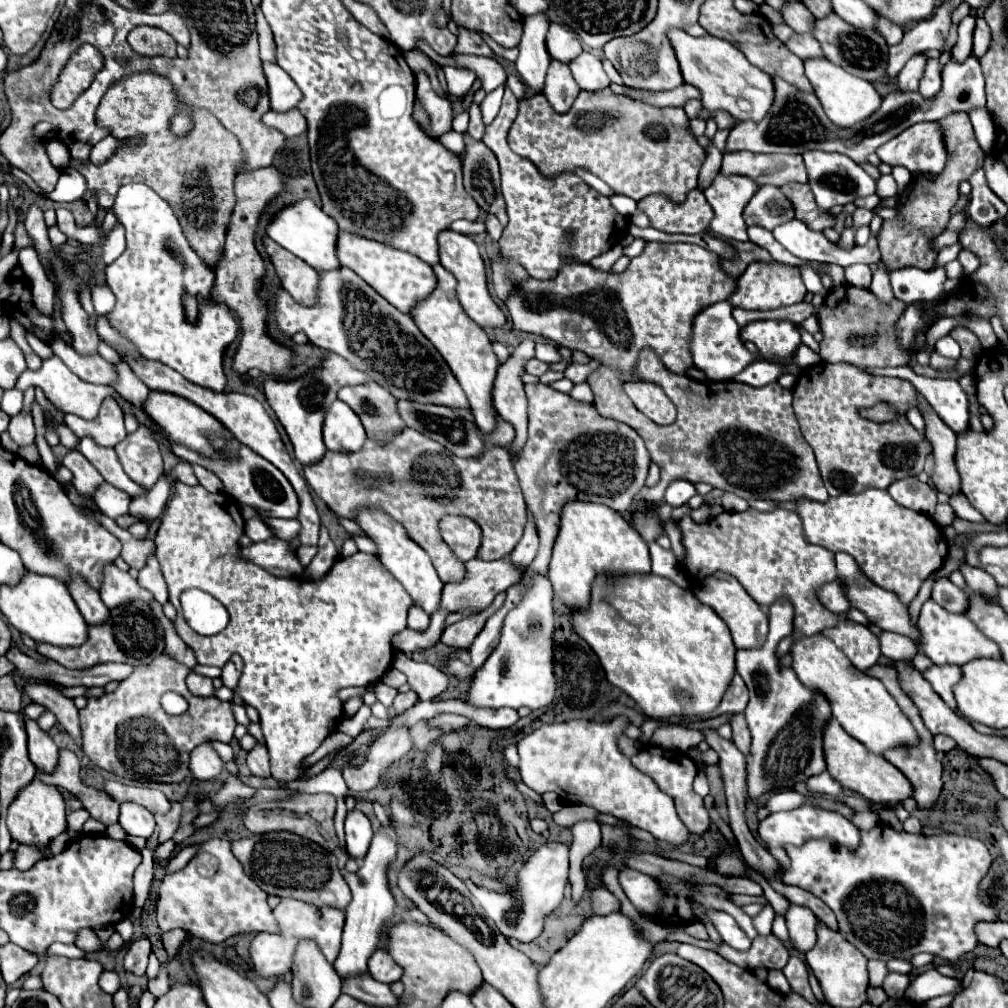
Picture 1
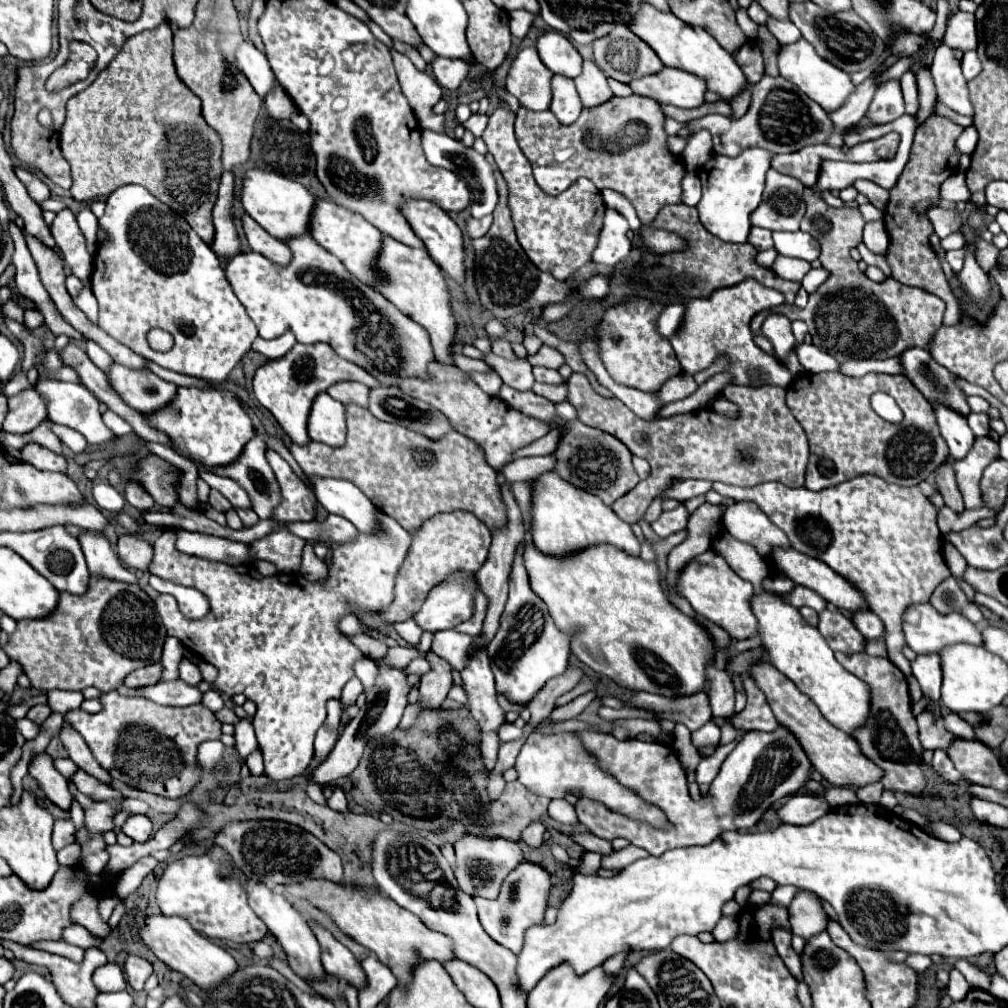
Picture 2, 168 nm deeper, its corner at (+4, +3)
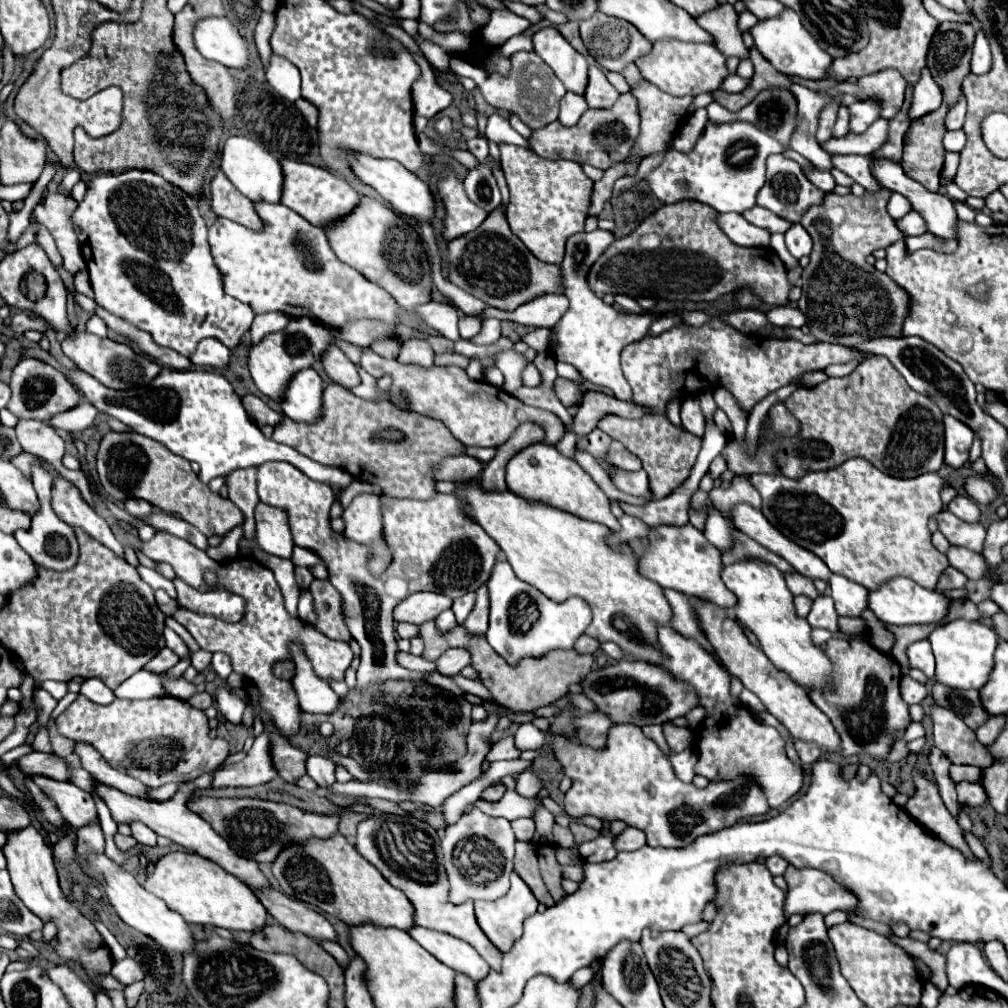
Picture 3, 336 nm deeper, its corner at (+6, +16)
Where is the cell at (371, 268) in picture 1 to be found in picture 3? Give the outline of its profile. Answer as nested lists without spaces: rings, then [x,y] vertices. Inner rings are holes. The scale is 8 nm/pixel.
[[[281,158],[279,162],[281,162],[281,170],[285,174],[281,204],[295,210],[305,220],[309,220],[311,224],[323,228],[327,224],[337,222],[341,216],[349,214],[357,206],[359,194],[351,188],[351,184],[345,178],[339,178],[325,168],[311,166],[311,164],[305,164],[305,162],[295,162],[295,160],[289,160],[289,158]]]

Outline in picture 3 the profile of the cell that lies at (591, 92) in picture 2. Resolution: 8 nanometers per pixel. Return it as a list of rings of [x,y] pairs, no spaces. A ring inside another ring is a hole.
[[[589,66],[589,84],[585,100],[589,108],[611,108],[619,98],[619,92],[607,82],[605,74],[597,66]]]

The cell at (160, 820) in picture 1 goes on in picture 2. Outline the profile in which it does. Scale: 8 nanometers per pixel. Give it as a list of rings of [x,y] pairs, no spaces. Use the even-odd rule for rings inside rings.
[[[126,798],[122,803],[122,810],[145,815],[148,811],[148,805],[139,799]]]

